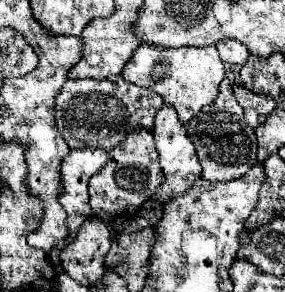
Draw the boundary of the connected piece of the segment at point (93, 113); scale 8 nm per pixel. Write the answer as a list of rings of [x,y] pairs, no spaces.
[[[113,75],[111,79],[79,79],[79,81],[67,81],[63,91],[57,95],[57,127],[63,133],[67,145],[71,149],[83,149],[83,147],[99,147],[99,149],[113,149],[115,145],[123,143],[123,137],[131,129],[153,129],[155,113],[161,109],[163,99],[157,97],[151,89],[137,87],[133,83],[127,83],[121,75]]]

